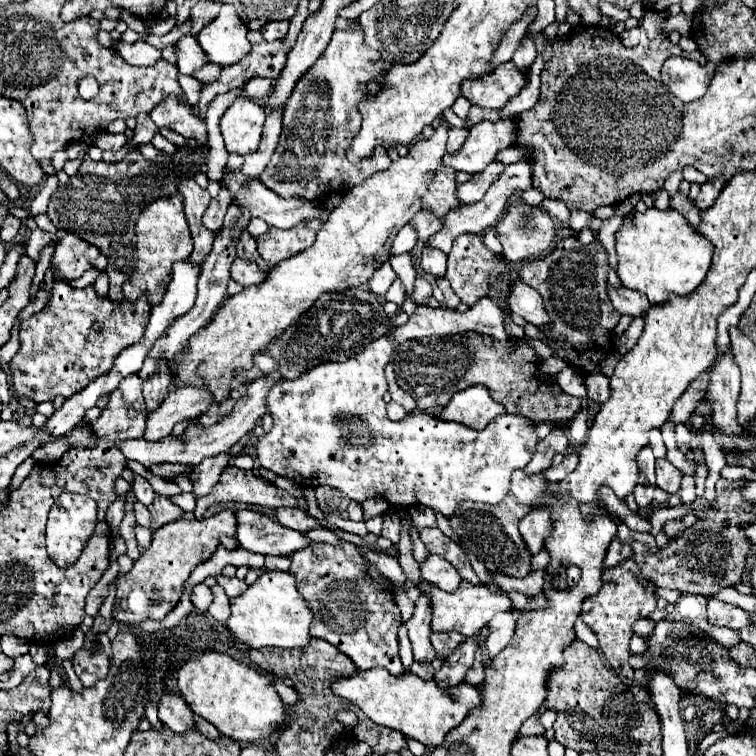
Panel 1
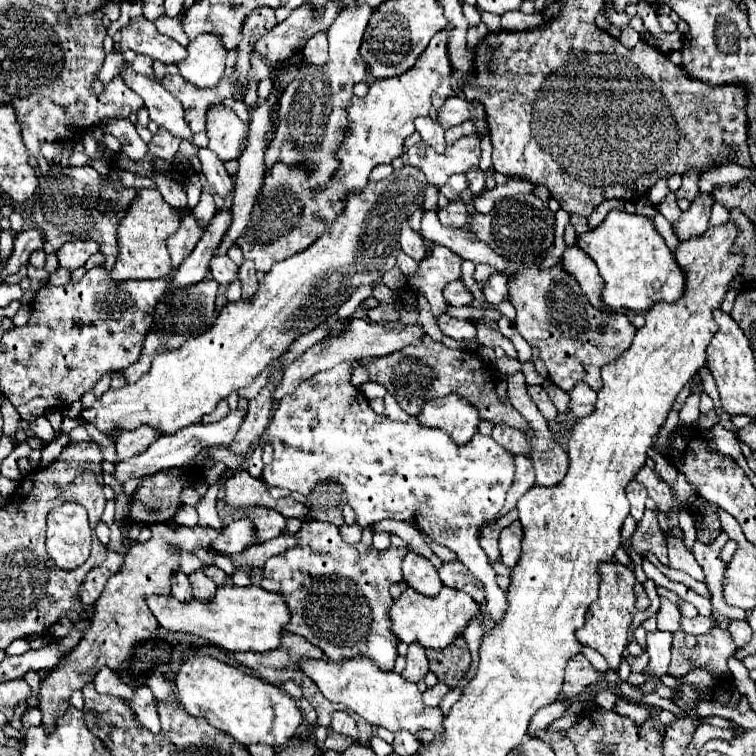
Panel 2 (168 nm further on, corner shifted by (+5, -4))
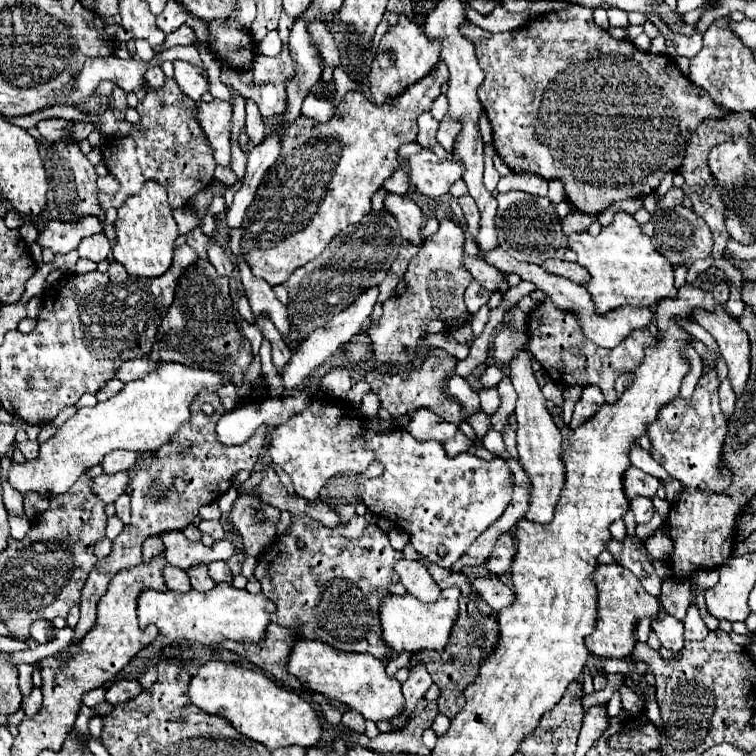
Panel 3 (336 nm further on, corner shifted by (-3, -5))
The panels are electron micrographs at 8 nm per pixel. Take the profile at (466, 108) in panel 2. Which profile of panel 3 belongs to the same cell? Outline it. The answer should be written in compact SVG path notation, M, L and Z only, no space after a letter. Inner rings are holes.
M444 117L440 121L440 129L436 133L436 139L440 141L440 145L450 153L452 151L452 145L454 145L454 139L456 139L456 133L460 131L460 123L458 121L452 121L452 117Z

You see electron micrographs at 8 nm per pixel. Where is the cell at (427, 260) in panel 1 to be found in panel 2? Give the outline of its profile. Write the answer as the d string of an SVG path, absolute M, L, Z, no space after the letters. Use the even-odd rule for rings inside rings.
M404 222L402 226L402 234L400 234L400 246L402 250L412 256L414 260L424 260L428 256L426 252L426 244L422 240L422 236L418 232L412 232L412 228L408 228L408 222Z

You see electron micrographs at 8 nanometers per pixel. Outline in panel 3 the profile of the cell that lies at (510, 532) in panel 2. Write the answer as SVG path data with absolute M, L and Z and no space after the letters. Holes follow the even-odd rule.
M502 533L498 537L498 541L496 541L494 551L490 553L488 561L484 563L484 567L490 573L504 575L512 567L512 561L514 561L514 543L512 543L512 537L510 537L510 533Z

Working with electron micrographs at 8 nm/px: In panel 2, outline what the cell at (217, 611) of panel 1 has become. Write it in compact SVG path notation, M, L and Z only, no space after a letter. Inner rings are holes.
M196 570L192 572L190 576L190 584L194 588L194 596L202 602L210 602L214 600L214 594L216 594L216 584L212 584L212 580L208 580L208 576L204 576L202 570Z

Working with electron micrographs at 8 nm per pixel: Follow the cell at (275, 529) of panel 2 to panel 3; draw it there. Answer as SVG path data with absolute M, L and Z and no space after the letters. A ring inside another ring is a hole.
M250 493L238 495L230 511L230 523L234 531L242 535L248 557L260 557L260 549L264 549L264 545L276 537L278 521L280 511L272 505L260 503L260 499Z

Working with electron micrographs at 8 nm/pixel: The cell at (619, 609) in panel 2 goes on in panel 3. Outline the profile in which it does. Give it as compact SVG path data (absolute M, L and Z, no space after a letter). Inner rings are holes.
M600 565L596 573L592 573L592 581L598 589L598 619L594 631L586 637L586 647L590 653L598 657L614 657L626 659L632 651L632 645L638 641L636 625L644 617L656 617L660 611L660 603L656 597L644 591L640 581L622 565Z

